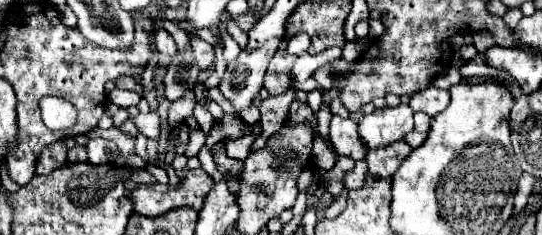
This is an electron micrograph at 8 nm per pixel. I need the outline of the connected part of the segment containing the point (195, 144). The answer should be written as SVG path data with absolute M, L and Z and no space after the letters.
M190 130L190 142L188 142L188 148L186 148L184 156L186 156L186 158L196 156L198 150L204 146L204 142L206 142L206 136L204 136L202 130Z

